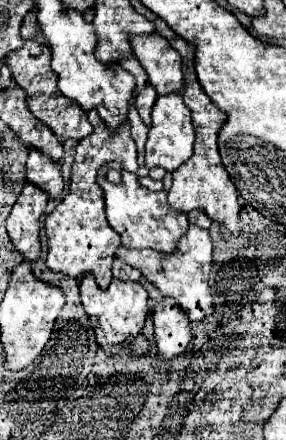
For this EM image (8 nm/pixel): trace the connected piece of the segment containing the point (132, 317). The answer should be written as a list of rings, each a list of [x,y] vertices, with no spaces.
[[[88,272],[82,276],[80,280],[80,300],[82,306],[94,326],[96,332],[96,342],[108,350],[112,344],[122,344],[122,342],[132,342],[138,332],[144,326],[146,314],[150,310],[148,306],[148,292],[144,290],[144,286],[140,282],[124,282],[118,278],[112,278],[108,288],[100,288],[96,284],[96,278]]]

